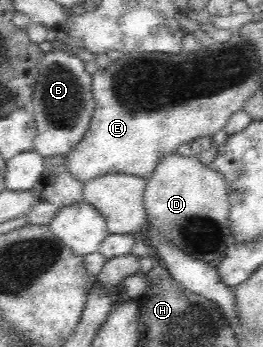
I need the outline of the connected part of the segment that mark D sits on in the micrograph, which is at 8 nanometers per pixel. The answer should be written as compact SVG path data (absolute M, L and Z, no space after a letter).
M175 152L161 159L153 175L146 180L142 198L147 214L147 225L160 235L162 241L193 256L193 259L200 259L211 267L216 267L225 257L226 249L235 243L230 230L230 201L224 177L213 168L200 163L195 155L185 156Z

